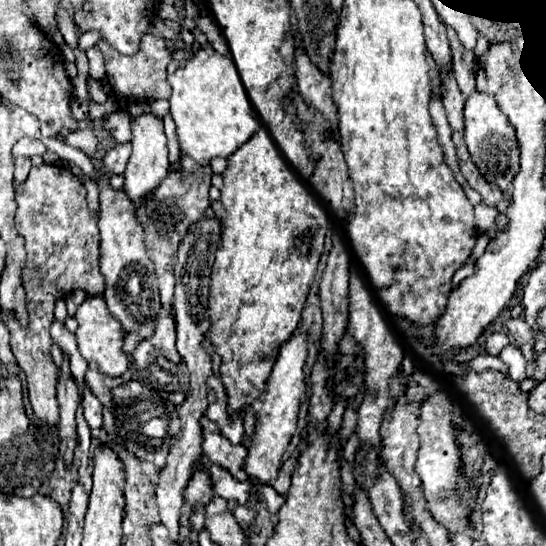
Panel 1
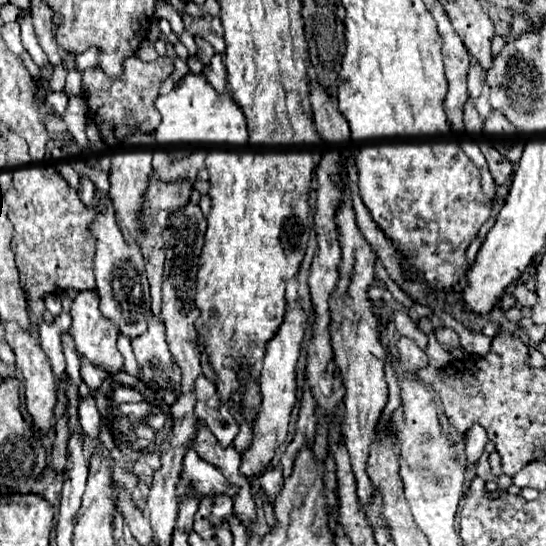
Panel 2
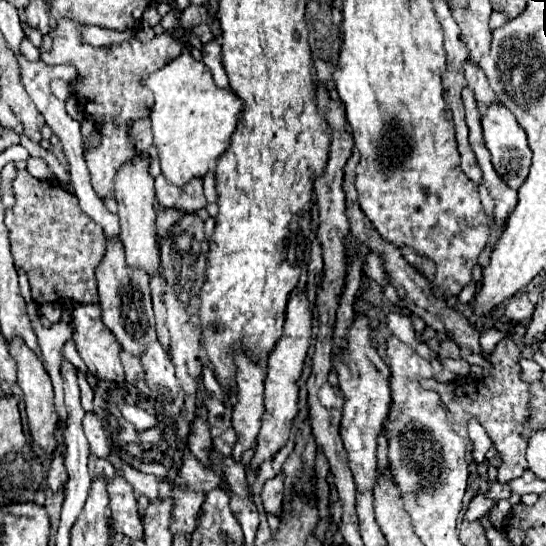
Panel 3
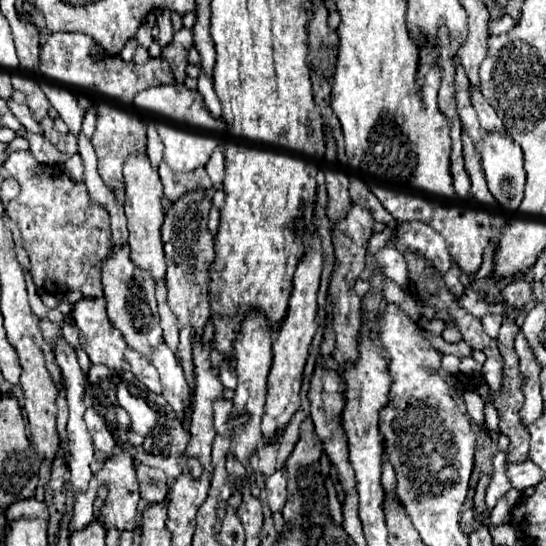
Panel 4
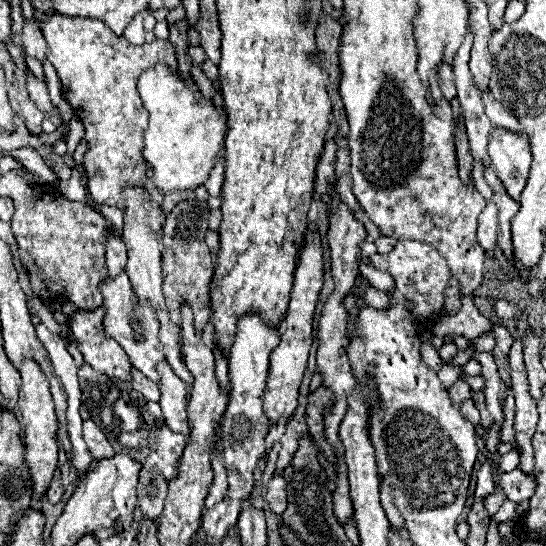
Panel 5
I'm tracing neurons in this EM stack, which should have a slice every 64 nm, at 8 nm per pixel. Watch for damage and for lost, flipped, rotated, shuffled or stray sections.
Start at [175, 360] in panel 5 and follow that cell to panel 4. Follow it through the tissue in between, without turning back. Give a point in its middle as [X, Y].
[170, 324]

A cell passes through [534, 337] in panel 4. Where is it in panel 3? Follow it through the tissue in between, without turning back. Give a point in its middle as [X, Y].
[545, 313]

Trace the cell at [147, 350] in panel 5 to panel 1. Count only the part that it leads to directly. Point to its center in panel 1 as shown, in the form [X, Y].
[132, 291]

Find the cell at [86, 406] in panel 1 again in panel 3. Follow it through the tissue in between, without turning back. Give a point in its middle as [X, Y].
[92, 425]

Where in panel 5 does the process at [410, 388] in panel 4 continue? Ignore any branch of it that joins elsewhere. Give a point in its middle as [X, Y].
[425, 448]

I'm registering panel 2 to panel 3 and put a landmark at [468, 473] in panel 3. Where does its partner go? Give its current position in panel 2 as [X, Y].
[467, 467]

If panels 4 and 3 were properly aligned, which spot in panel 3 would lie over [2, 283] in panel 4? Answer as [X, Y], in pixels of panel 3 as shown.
[0, 293]

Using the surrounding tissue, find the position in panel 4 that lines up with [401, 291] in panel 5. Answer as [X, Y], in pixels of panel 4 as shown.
[406, 272]

